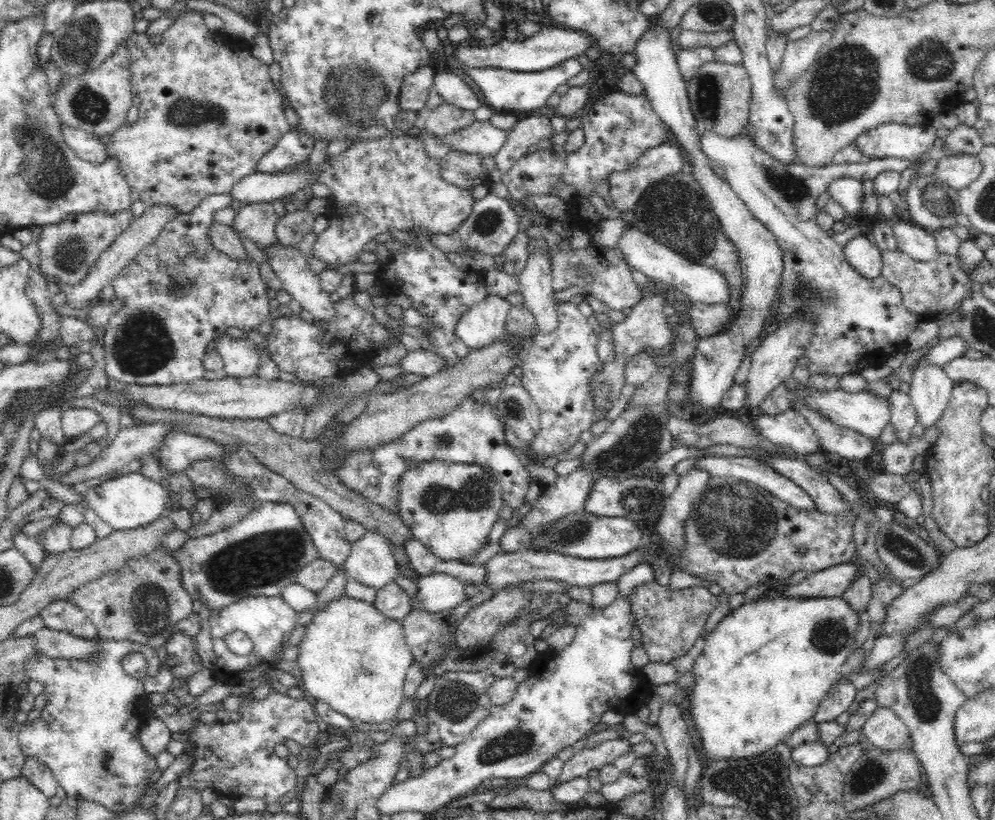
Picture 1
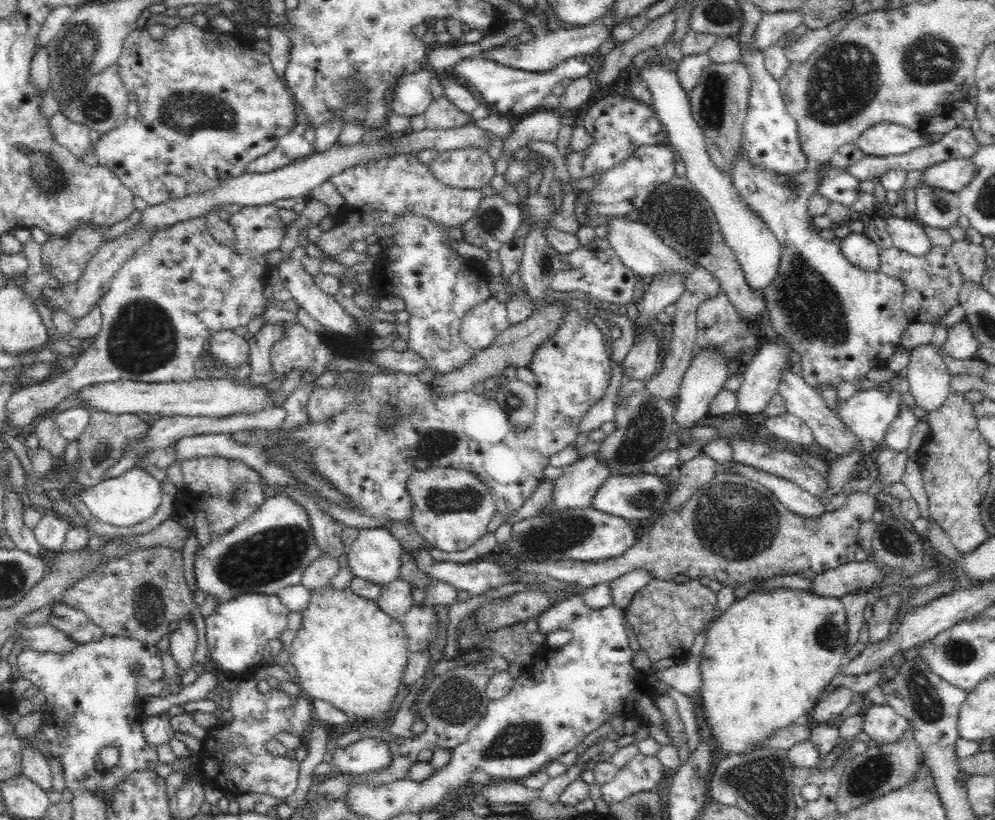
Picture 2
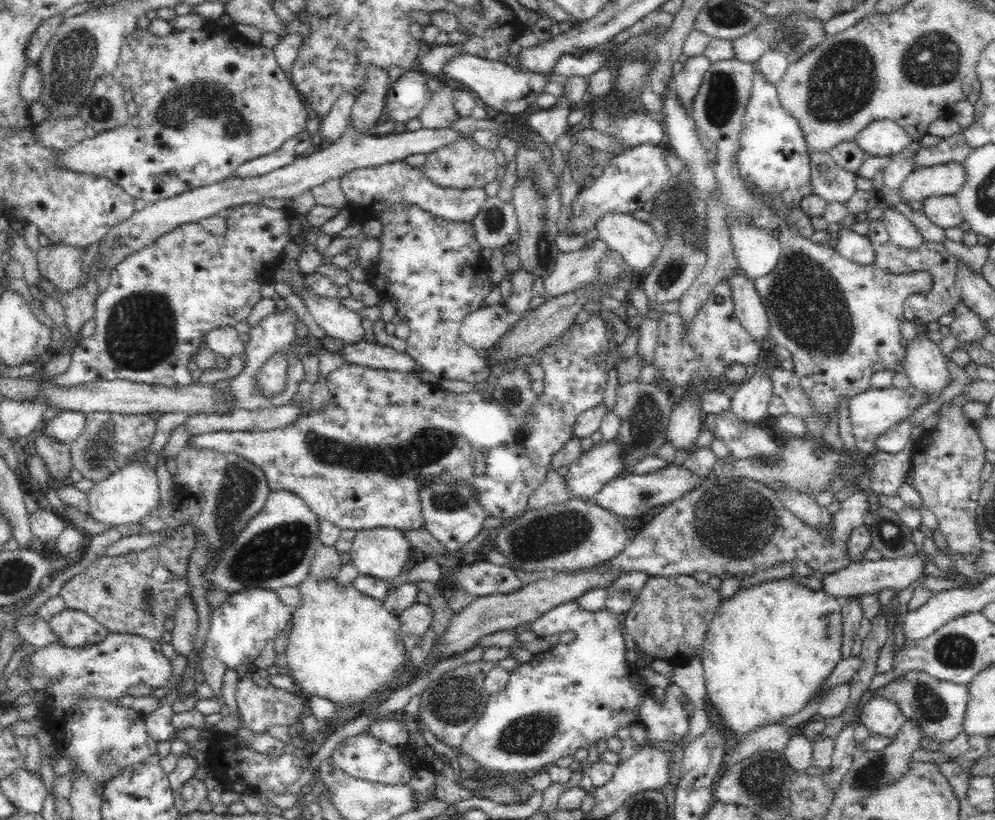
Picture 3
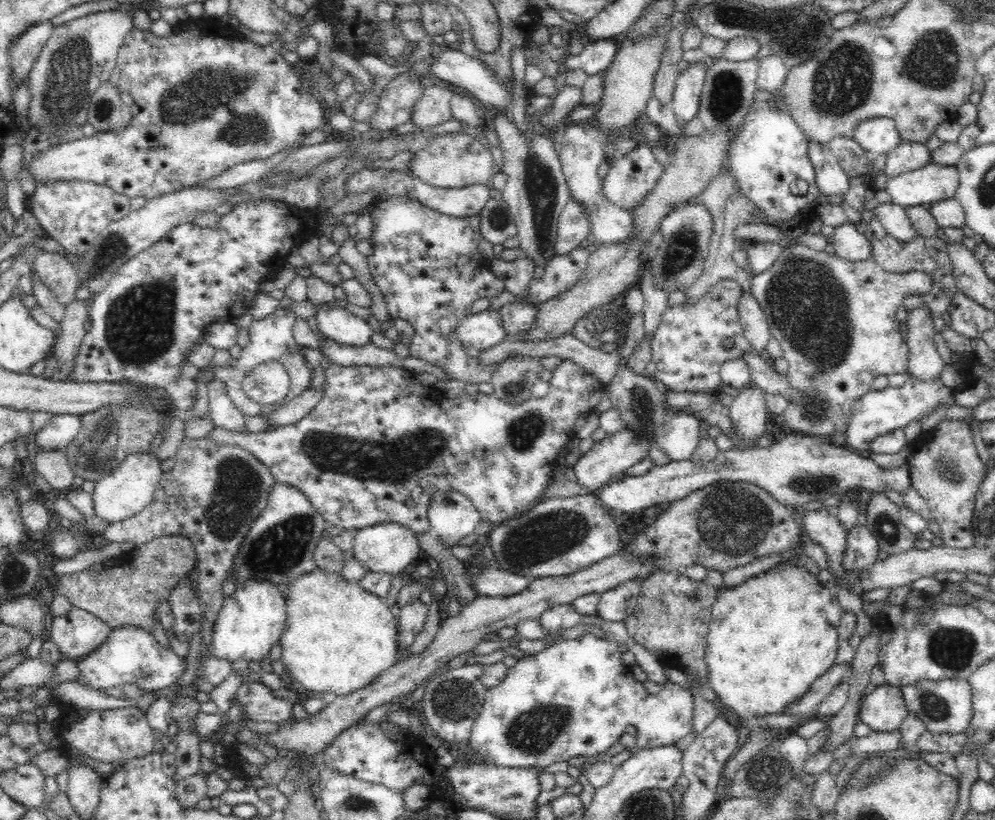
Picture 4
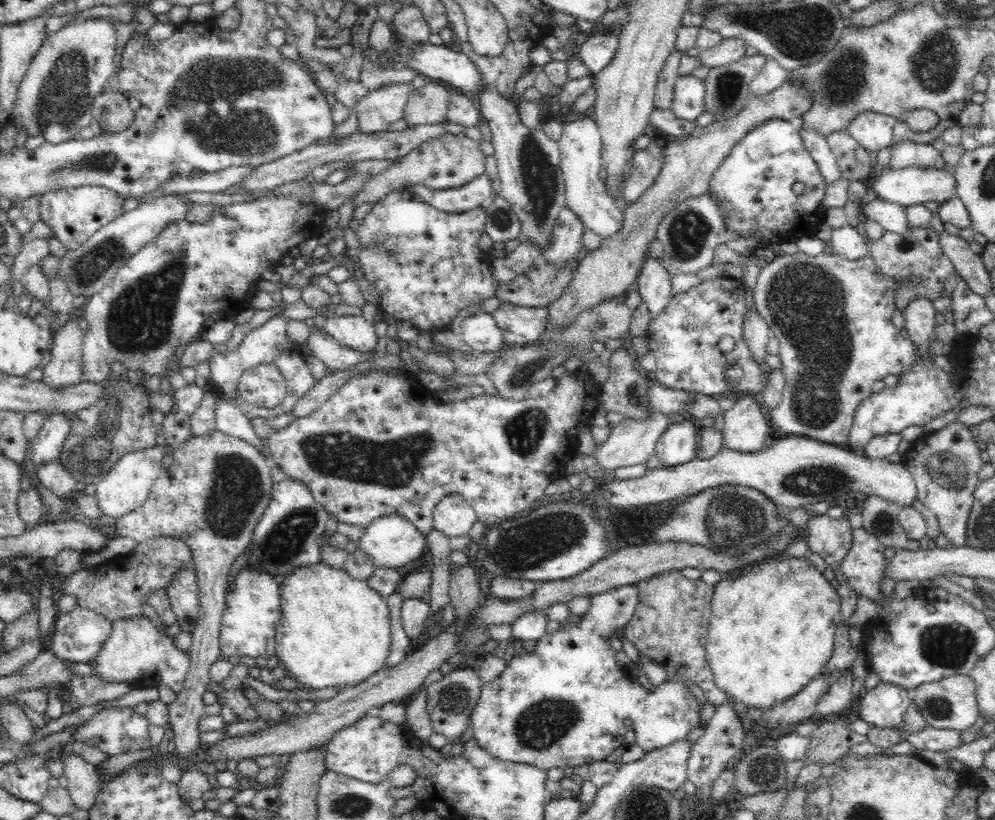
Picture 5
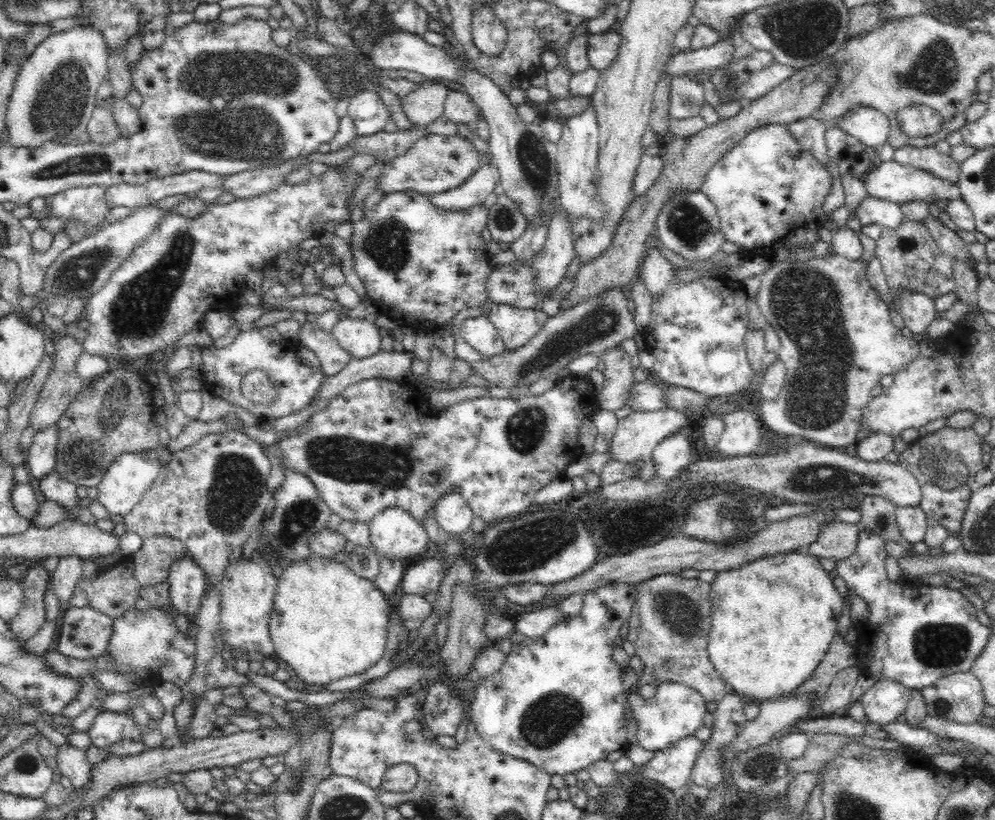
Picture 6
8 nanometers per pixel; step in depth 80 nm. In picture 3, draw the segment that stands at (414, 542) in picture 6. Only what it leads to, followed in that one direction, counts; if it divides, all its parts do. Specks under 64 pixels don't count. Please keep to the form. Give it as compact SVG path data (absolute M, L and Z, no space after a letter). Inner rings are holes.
M386 527L357 531L348 553L360 576L388 581L400 576L411 551L400 529Z

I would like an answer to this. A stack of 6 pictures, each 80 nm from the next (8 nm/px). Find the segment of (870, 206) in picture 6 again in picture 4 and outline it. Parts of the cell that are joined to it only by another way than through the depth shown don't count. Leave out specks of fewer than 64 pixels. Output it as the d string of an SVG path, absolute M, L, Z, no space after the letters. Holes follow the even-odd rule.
M893 202L872 204L875 216L879 218L889 236L899 242L912 242L914 238L918 238L903 206Z

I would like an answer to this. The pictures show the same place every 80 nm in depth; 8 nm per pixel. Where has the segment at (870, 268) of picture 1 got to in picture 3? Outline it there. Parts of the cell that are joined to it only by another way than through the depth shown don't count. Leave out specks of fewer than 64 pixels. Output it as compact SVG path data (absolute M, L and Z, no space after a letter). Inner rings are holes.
M846 227L842 228L838 241L834 242L834 247L844 258L860 265L875 262L875 248L868 236L856 234Z

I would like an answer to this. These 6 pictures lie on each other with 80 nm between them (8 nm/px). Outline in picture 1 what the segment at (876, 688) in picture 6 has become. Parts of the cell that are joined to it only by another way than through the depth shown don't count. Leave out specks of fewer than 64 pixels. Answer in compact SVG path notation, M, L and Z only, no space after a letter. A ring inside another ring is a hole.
M880 707L876 710L868 718L861 732L879 751L912 751L910 731L891 708Z

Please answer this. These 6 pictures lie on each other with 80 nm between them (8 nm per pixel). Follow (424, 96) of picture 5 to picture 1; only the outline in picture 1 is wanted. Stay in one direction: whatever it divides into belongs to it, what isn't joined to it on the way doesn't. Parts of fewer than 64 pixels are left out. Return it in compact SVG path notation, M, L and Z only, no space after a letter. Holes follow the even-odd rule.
M446 102L429 112L424 131L441 139L475 121L472 111L461 110Z

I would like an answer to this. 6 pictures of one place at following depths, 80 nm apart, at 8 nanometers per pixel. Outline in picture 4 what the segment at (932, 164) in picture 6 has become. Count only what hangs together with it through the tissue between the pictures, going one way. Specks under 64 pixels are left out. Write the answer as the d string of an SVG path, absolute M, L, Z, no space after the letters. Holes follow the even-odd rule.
M904 140L886 155L884 173L888 180L899 174L922 168L928 163L930 163L930 151L924 143Z

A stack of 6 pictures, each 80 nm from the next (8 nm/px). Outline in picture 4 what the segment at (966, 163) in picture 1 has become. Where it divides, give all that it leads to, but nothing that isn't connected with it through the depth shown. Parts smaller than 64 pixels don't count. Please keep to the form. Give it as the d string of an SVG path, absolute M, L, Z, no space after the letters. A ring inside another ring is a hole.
M928 163L904 174L889 178L886 192L894 204L914 206L955 196L959 185L957 165Z

